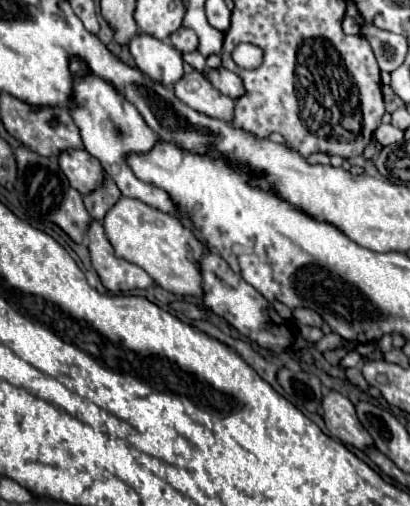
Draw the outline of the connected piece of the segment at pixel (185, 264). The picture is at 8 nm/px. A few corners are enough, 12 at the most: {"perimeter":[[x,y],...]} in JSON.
{"perimeter":[[121,196],[115,254],[161,288],[203,296],[207,246],[179,218]]}

